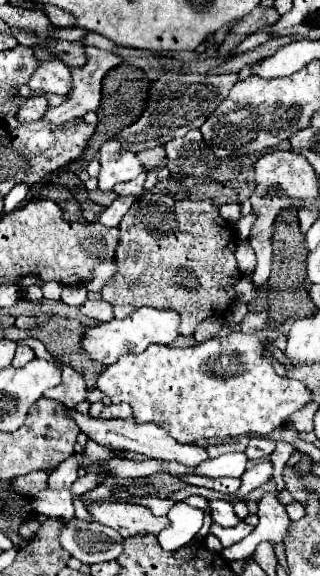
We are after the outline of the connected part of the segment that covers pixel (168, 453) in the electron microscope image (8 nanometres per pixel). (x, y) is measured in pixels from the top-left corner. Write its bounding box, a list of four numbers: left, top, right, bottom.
[66,410,208,468]

